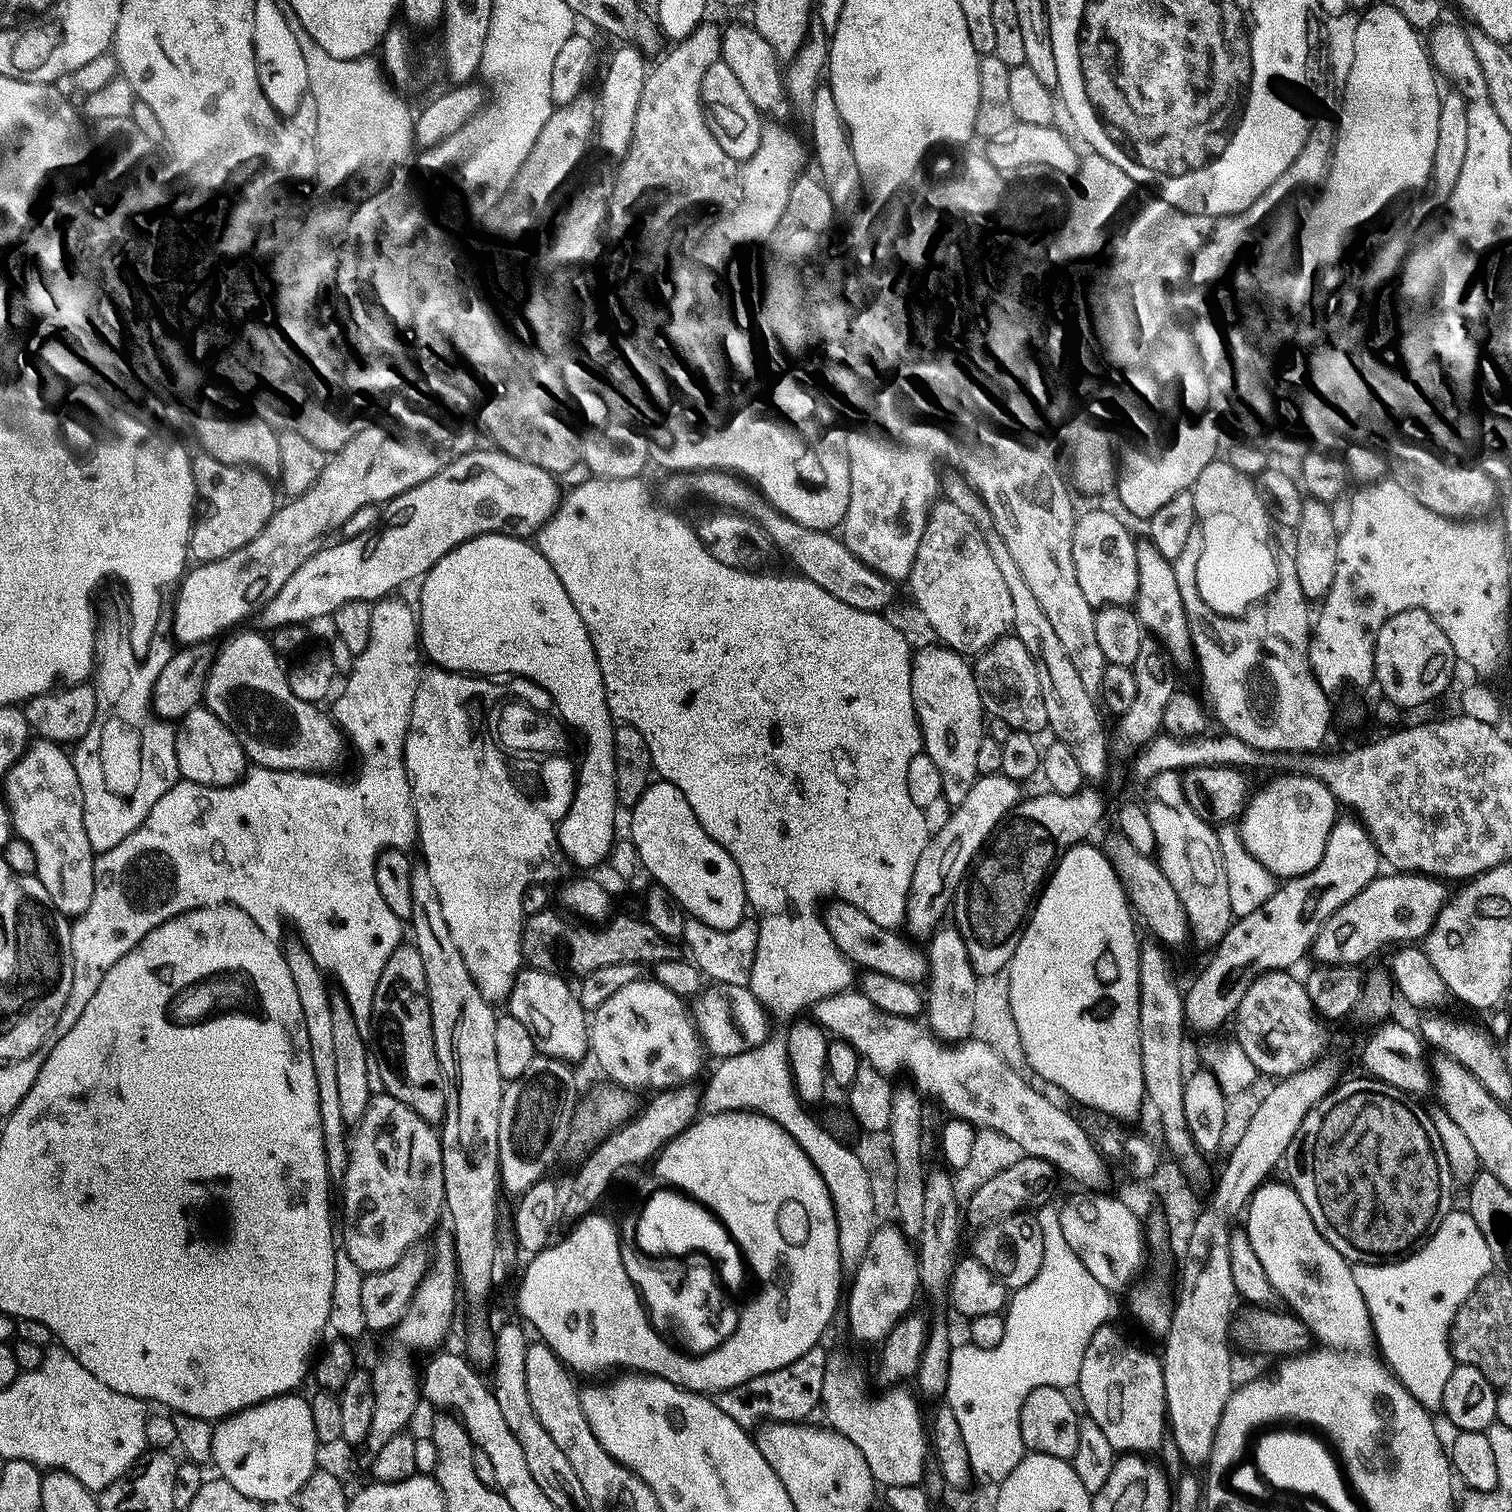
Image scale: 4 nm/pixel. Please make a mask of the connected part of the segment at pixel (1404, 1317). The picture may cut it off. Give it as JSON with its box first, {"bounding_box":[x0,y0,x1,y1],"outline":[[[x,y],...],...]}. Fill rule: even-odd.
{"bounding_box":[1352,1210,1494,1410],"outline":[[[1467,1210],[1452,1212],[1443,1220],[1444,1217],[1423,1247],[1407,1258],[1387,1264],[1358,1264],[1352,1269],[1354,1282],[1358,1282],[1358,1290],[1362,1290],[1362,1298],[1370,1312],[1372,1331],[1383,1359],[1404,1389],[1429,1410],[1443,1409],[1442,1394],[1446,1394],[1446,1382],[1450,1382],[1450,1374],[1458,1367],[1450,1343],[1456,1317],[1471,1301],[1477,1286],[1494,1272],[1490,1246],[1486,1246],[1486,1238],[1482,1230],[1478,1230],[1478,1222],[1474,1222],[1472,1213]]]}

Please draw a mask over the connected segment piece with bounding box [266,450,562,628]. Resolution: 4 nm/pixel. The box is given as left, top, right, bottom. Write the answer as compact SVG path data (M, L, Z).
M473 450L468 452L460 460L454 461L450 466L446 466L446 470L442 470L438 474L434 474L434 478L430 478L430 482L422 482L422 486L414 486L414 490L410 490L406 494L402 494L396 500L389 500L383 509L383 520L375 531L363 533L360 537L353 540L341 539L340 544L326 546L318 555L312 556L310 562L306 562L306 566L302 566L302 570L298 570L298 574L294 574L294 578L290 578L290 582L286 582L286 586L282 586L282 590L274 599L266 606L266 612L274 622L276 628L284 628L287 624L298 624L301 626L312 626L315 620L324 620L335 617L336 611L342 606L346 606L350 602L366 602L372 604L379 602L385 598L391 597L399 588L404 588L407 584L423 581L430 570L434 570L434 566L438 566L438 562L442 562L442 558L446 558L446 554L453 552L458 546L462 546L471 540L477 540L479 536L515 536L517 538L532 538L539 533L540 529L552 519L552 515L556 513L557 508L562 502L562 491L556 485L557 477L551 472L542 470L538 466L530 466L526 462L518 462L518 458L510 458L510 454L499 450L491 450L492 452L480 452L481 450Z

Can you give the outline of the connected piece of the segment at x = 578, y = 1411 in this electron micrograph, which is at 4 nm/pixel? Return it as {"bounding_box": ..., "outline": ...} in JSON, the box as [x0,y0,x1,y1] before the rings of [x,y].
{"bounding_box":[526,1342,624,1490],"outline":[[[543,1342],[529,1343],[526,1354],[526,1390],[530,1390],[530,1406],[538,1414],[538,1422],[546,1426],[550,1438],[578,1474],[578,1482],[582,1482],[582,1490],[598,1490],[598,1486],[608,1486],[612,1480],[616,1484],[624,1482],[624,1474],[620,1472],[620,1464],[604,1449],[602,1442],[590,1430],[590,1422],[586,1422],[586,1414],[582,1410],[581,1389],[576,1388],[577,1377],[573,1375],[567,1364],[563,1364],[550,1350],[550,1346]]]}

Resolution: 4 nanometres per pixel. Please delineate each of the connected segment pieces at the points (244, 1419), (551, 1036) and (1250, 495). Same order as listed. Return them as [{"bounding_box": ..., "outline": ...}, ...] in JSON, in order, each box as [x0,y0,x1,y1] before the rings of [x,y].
[{"bounding_box":[212,1394,318,1506],"outline":[[[300,1394],[279,1396],[238,1412],[215,1425],[212,1464],[234,1490],[265,1506],[295,1501],[302,1486],[318,1471],[312,1405]]]},{"bounding_box":[506,970,590,1062],"outline":[[[529,970],[521,971],[516,977],[512,994],[506,1001],[507,1011],[522,1026],[526,1026],[532,1032],[532,1037],[536,1043],[536,1050],[539,1055],[549,1056],[552,1060],[563,1060],[565,1062],[577,1062],[590,1052],[590,1016],[580,1004],[579,995],[571,988],[566,981],[552,970]]]},{"bounding_box":[1190,458,1281,618],"outline":[[[1218,458],[1198,478],[1196,487],[1191,489],[1190,496],[1196,507],[1198,536],[1204,541],[1196,556],[1196,585],[1204,605],[1214,610],[1219,616],[1244,618],[1257,606],[1263,605],[1280,583],[1281,561],[1276,561],[1276,552],[1272,549],[1272,520],[1268,517],[1269,505],[1259,496],[1255,483],[1243,476],[1238,470],[1228,467],[1228,461]]]}]

